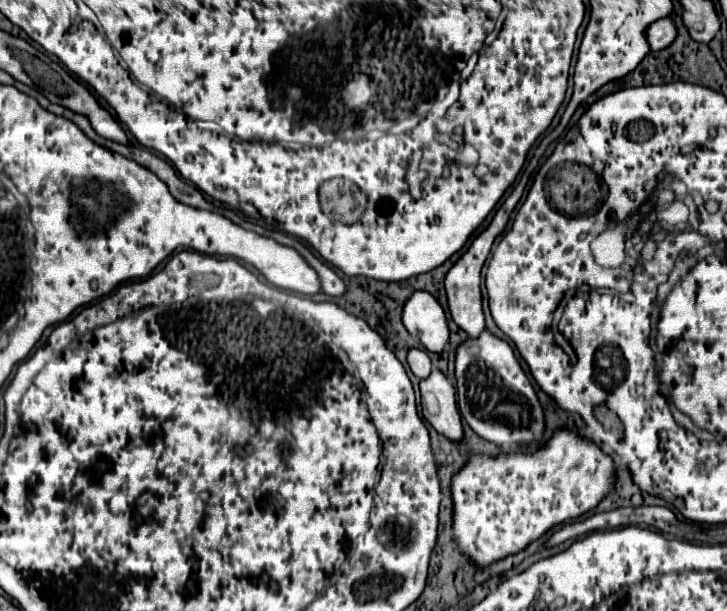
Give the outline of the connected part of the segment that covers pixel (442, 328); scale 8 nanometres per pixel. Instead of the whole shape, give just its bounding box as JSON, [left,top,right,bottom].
[402,292,450,354]

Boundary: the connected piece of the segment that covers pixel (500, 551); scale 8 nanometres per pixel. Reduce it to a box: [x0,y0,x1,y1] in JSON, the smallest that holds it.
[452,430,614,566]

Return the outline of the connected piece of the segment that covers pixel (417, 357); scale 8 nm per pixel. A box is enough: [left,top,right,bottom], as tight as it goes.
[408,348,432,380]

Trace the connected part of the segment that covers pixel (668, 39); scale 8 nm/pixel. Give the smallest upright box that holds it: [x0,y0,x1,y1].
[648,18,678,52]

